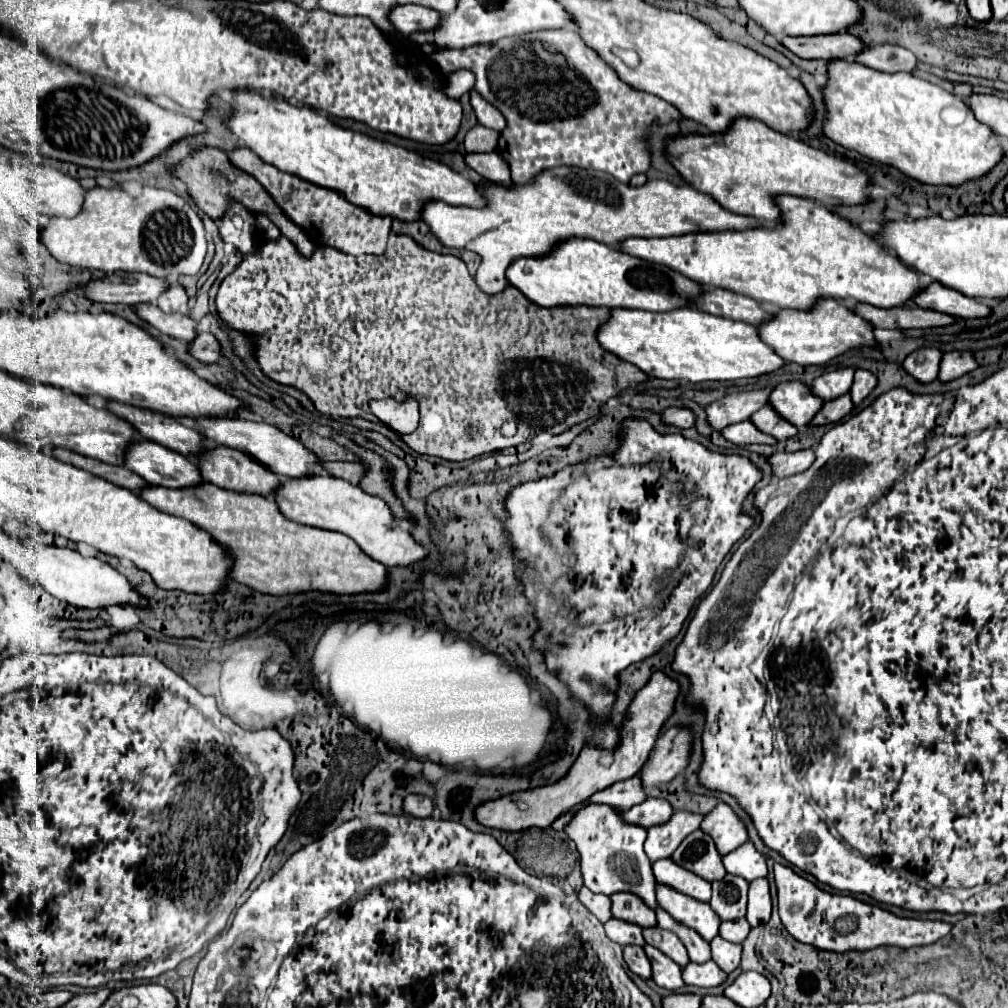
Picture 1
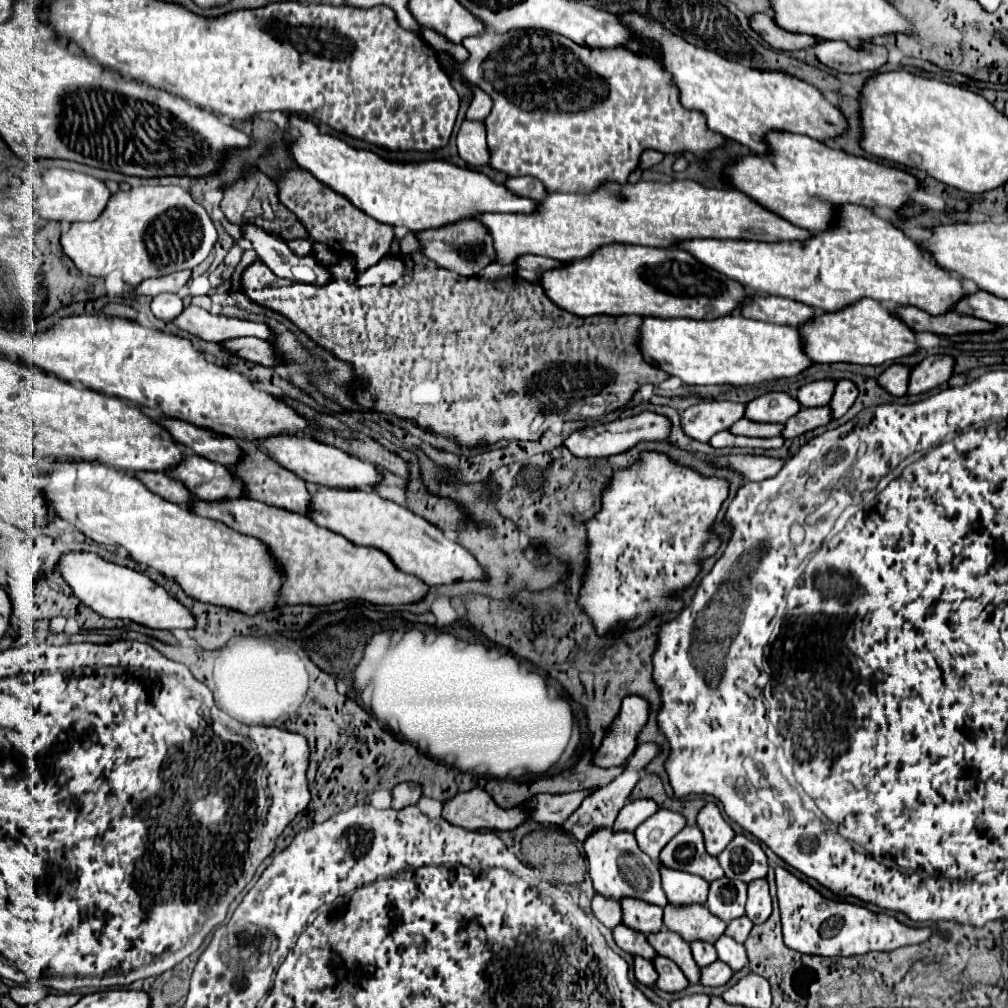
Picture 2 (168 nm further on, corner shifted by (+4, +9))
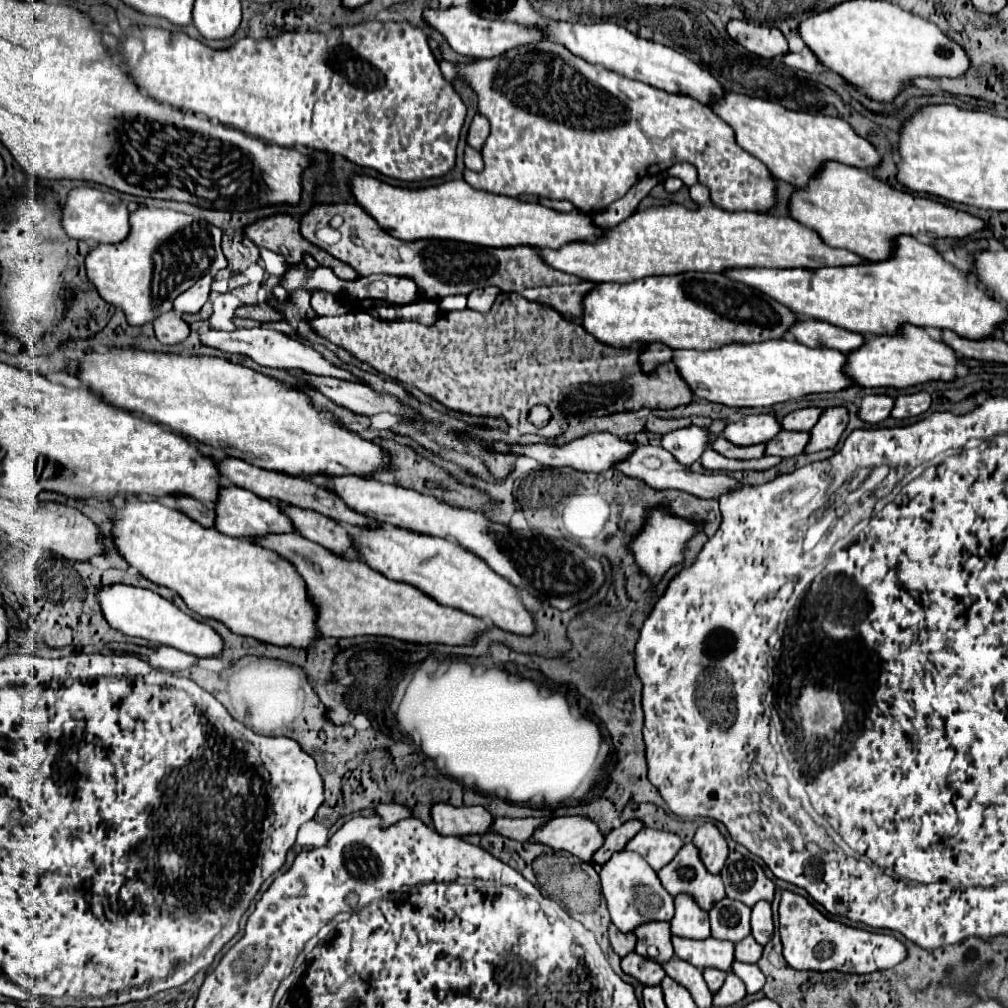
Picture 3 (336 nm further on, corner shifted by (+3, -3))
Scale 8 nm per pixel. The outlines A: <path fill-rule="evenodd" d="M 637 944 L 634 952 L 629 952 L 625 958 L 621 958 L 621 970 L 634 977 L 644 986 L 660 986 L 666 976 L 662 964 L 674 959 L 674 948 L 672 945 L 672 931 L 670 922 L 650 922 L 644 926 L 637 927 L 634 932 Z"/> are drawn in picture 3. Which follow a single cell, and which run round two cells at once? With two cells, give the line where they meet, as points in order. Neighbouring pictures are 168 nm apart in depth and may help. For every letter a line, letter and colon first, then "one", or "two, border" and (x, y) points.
A: two, border (634, 952), (648, 958), (661, 964)

